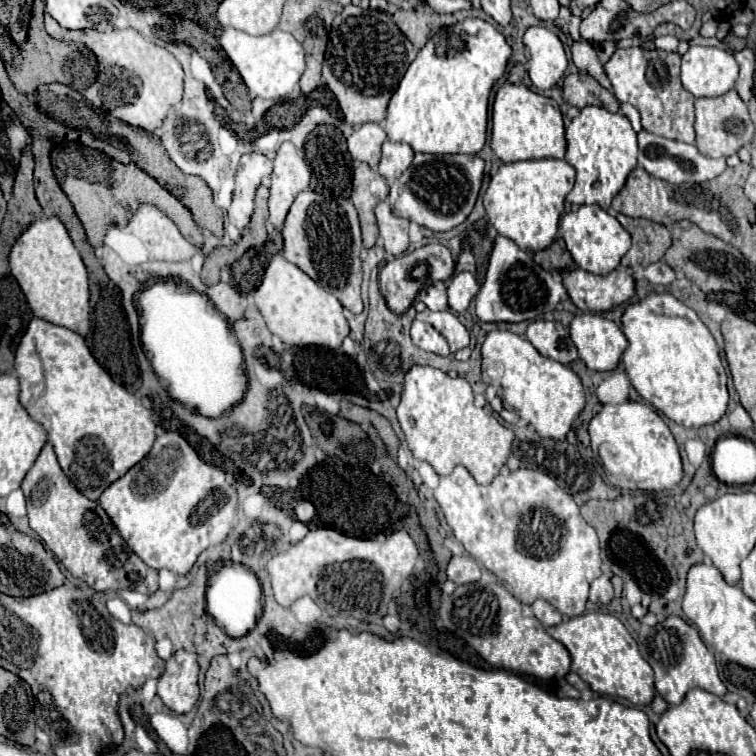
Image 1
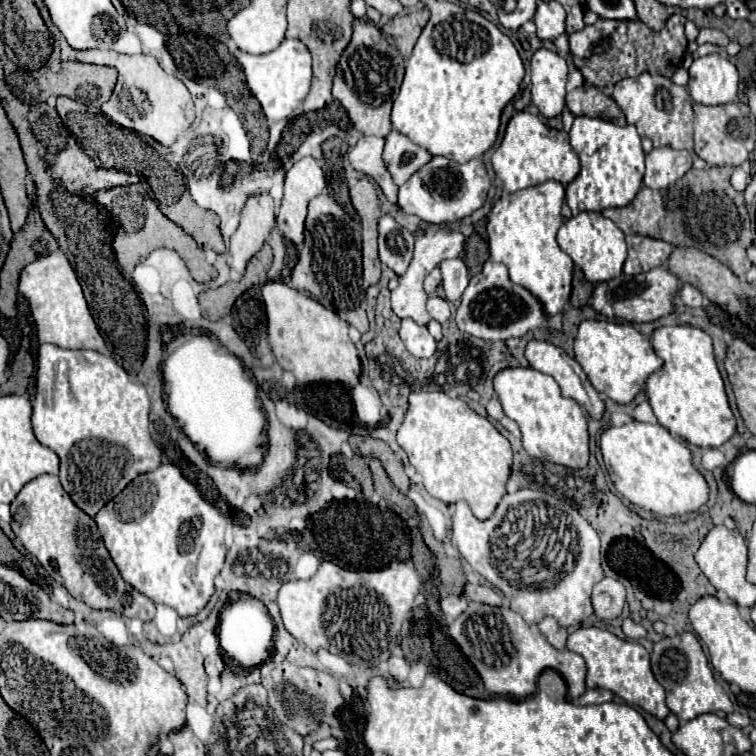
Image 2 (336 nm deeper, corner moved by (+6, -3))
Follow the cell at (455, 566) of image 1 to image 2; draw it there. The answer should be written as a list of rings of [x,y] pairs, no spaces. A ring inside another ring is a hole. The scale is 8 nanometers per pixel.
[[[465,584],[463,596],[473,602],[483,602],[489,606],[501,606],[501,596],[491,588],[491,586],[481,586],[481,584]]]

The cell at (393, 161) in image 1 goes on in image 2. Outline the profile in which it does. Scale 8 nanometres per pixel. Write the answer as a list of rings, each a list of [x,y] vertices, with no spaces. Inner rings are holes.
[[[391,130],[385,138],[383,160],[393,176],[393,182],[401,186],[405,180],[409,180],[413,172],[417,172],[423,164],[431,160],[431,154],[425,148],[411,142],[407,136],[401,136],[397,130]]]

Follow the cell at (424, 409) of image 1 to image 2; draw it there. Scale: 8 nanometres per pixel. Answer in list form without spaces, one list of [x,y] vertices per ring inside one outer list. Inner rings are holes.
[[[411,392],[397,442],[407,452],[409,464],[423,476],[423,486],[433,498],[441,502],[465,500],[479,520],[487,520],[495,512],[511,470],[511,446],[465,400],[449,398],[445,392]]]

